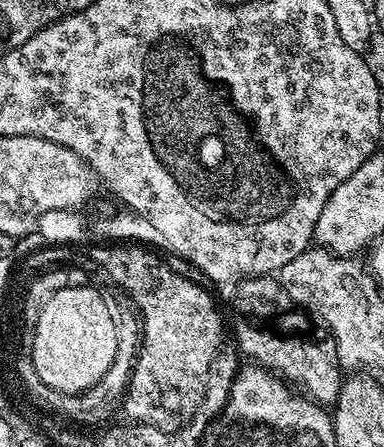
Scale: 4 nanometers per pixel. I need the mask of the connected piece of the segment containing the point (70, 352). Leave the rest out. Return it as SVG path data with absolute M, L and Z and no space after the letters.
M70 283L63 290L53 293L41 307L32 347L33 366L41 383L53 387L56 393L83 393L89 387L93 387L93 383L97 383L97 379L101 379L105 371L109 371L113 355L117 355L115 313L93 286Z

